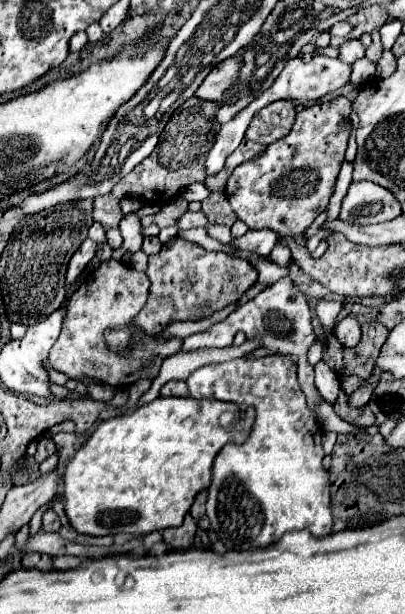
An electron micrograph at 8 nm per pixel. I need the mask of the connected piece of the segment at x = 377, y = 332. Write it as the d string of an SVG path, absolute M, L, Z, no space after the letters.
M369 321L363 325L363 335L357 347L345 349L345 375L357 375L359 379L369 379L375 367L381 345L385 343L389 331L377 323Z

